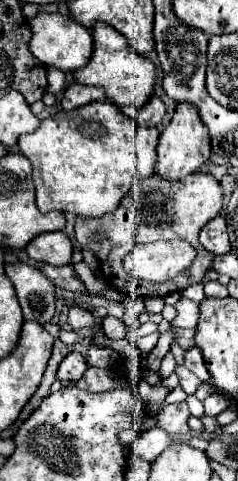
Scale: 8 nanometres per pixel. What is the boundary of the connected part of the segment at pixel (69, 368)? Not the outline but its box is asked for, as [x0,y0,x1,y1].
[57,352,87,382]

